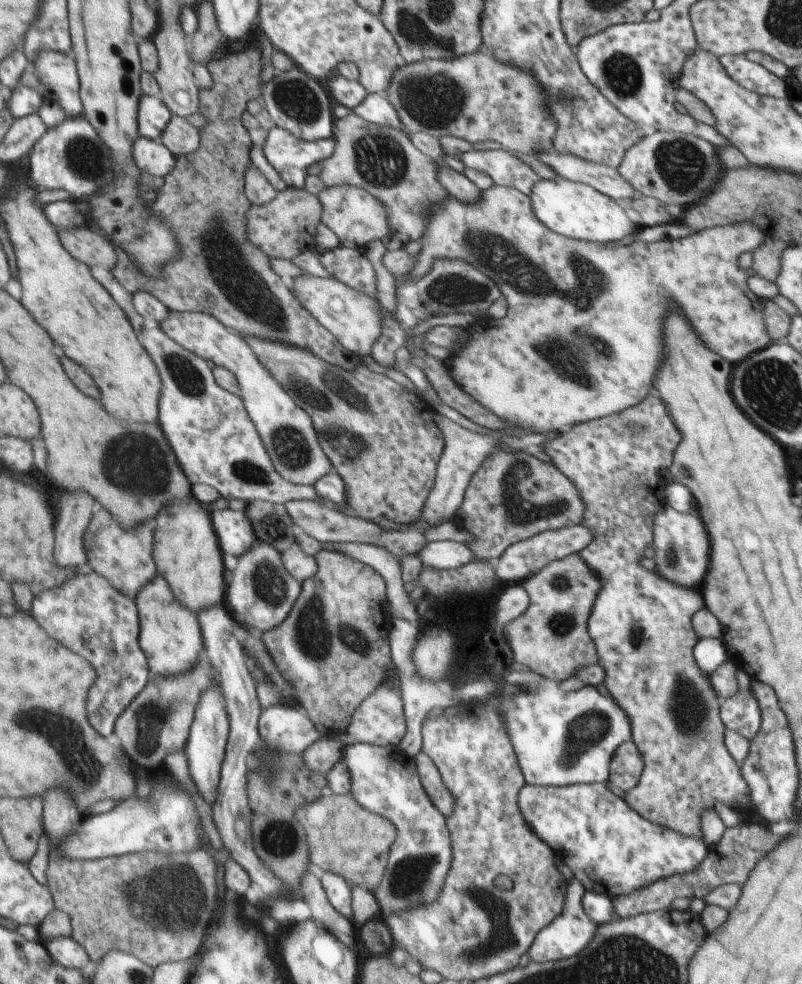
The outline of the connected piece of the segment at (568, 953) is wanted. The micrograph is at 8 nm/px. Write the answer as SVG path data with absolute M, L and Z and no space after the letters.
M575 878L569 879L567 882L568 902L566 903L564 914L557 916L548 927L545 927L537 934L535 942L527 952L529 961L533 962L533 964L550 963L574 956L589 944L593 934L595 934L596 924L593 924L587 918L581 906L581 896L583 896L584 887Z

